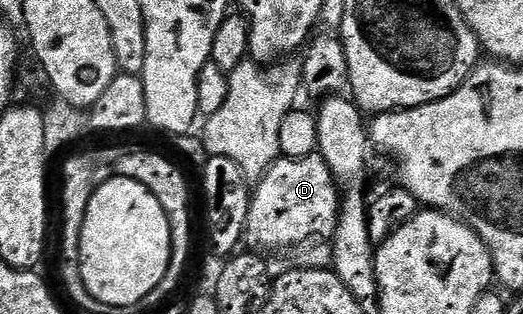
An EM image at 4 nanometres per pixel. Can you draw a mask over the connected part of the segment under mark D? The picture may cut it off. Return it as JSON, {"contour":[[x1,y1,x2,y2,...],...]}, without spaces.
{"contour":[[320,153,306,157,281,157,252,190,243,241,253,251,289,249,304,241,312,242,324,238,321,237,324,233,325,236,332,235,337,230,340,211,339,186,331,175,331,167,327,167]]}

